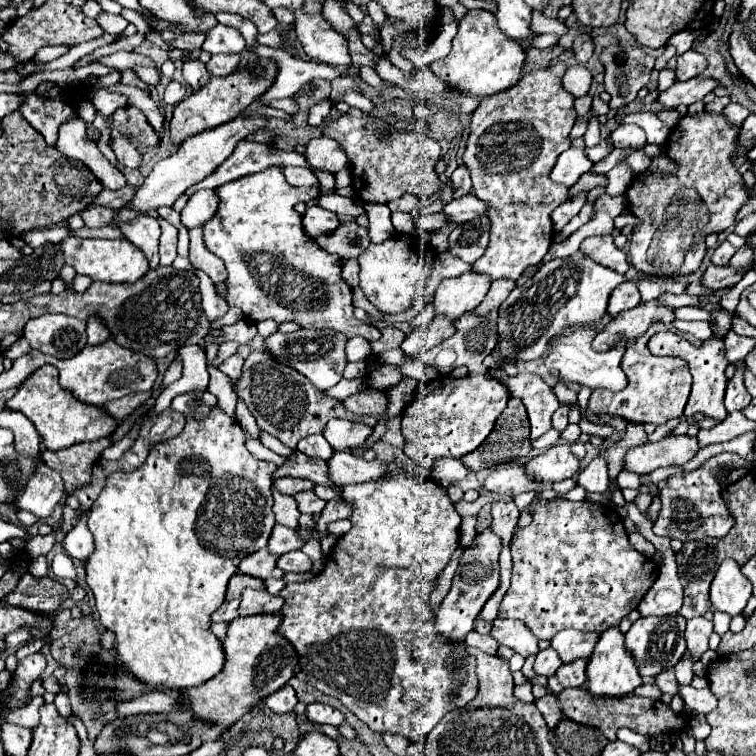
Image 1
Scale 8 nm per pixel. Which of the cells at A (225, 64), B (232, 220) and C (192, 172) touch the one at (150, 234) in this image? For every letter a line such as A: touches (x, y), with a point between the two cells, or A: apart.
A: apart
B: apart
C: touches (132, 220)

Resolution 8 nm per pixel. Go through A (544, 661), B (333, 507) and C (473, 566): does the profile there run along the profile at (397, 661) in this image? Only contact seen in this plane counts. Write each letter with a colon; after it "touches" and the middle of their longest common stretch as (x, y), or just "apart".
A: apart
B: touches (350, 508)
C: touches (442, 636)

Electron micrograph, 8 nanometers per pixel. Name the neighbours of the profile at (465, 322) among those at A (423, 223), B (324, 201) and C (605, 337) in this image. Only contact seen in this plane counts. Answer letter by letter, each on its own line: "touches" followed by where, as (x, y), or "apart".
A: apart
B: apart
C: apart

